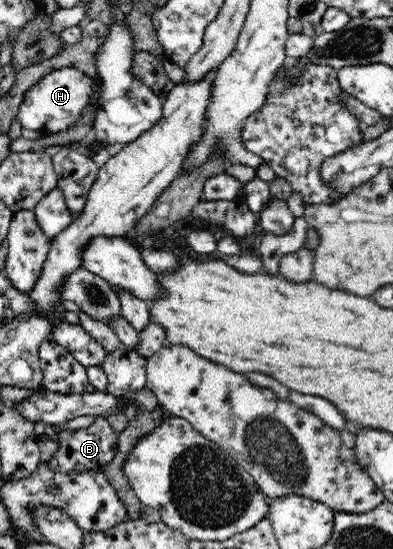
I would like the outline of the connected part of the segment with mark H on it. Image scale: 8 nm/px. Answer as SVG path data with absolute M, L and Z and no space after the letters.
M71 66L52 70L25 92L23 102L18 108L18 120L23 128L40 131L42 134L57 134L69 130L79 122L85 107L92 104L95 90L95 78L82 70Z

